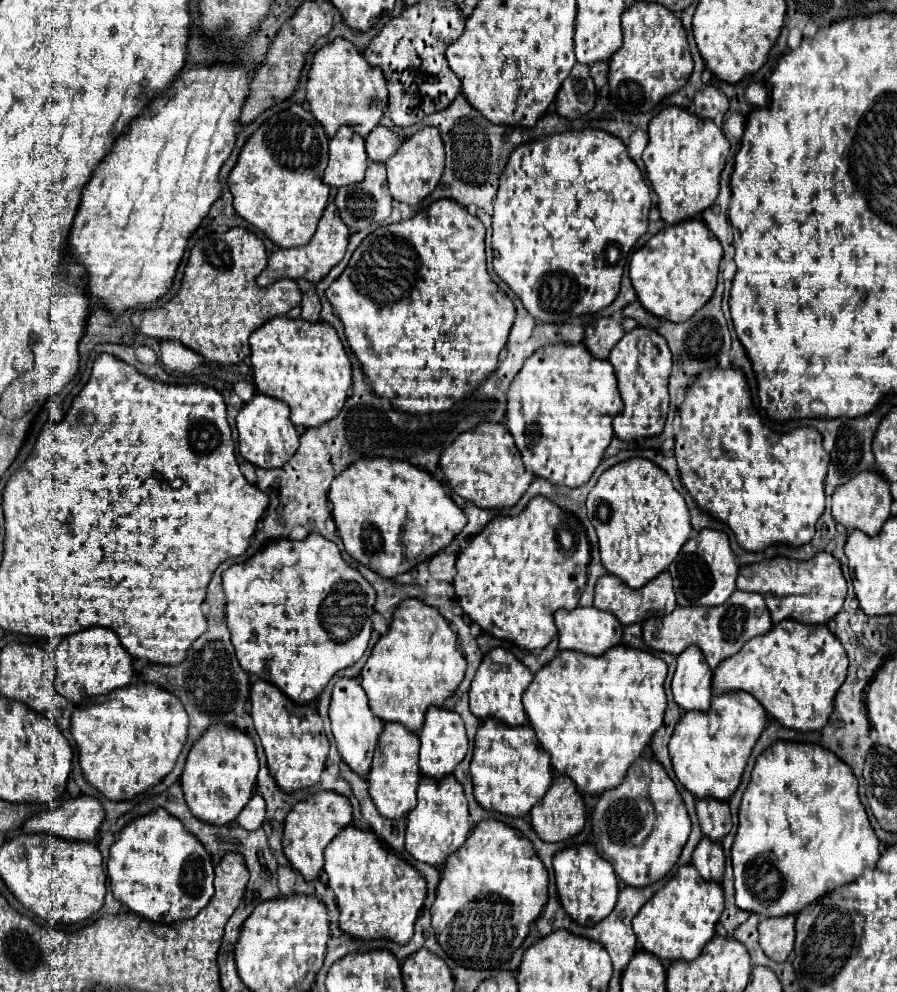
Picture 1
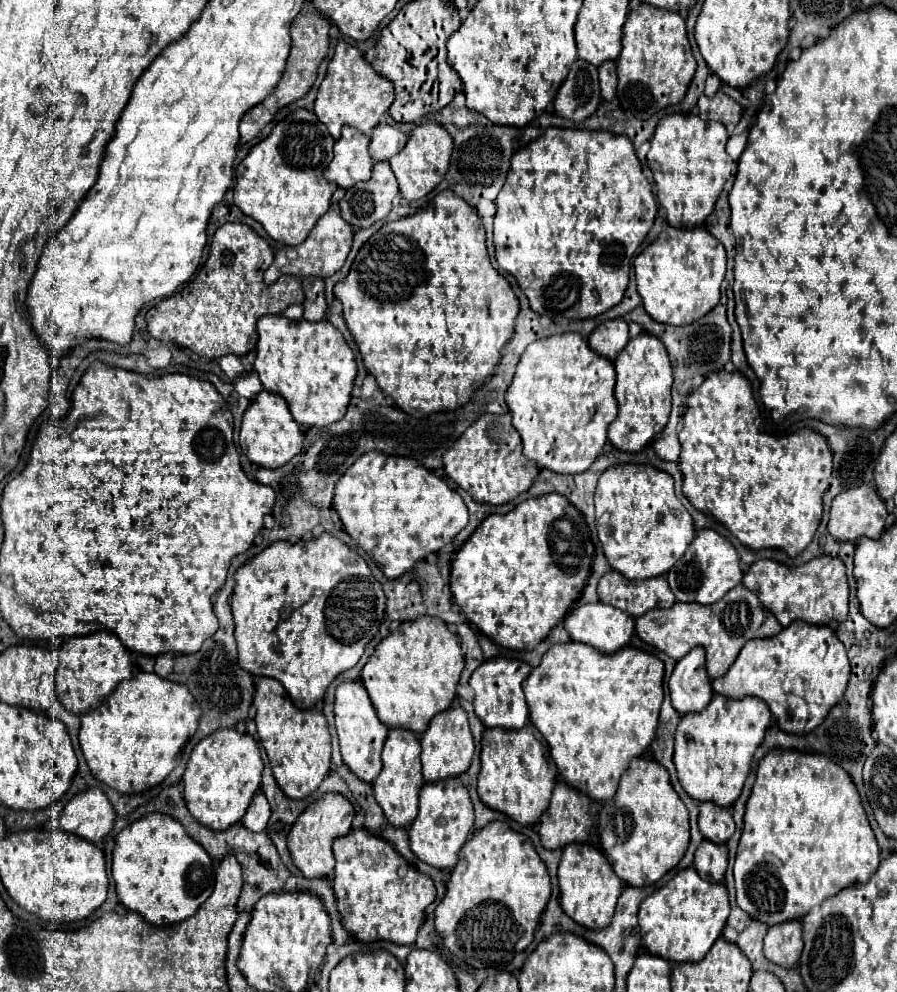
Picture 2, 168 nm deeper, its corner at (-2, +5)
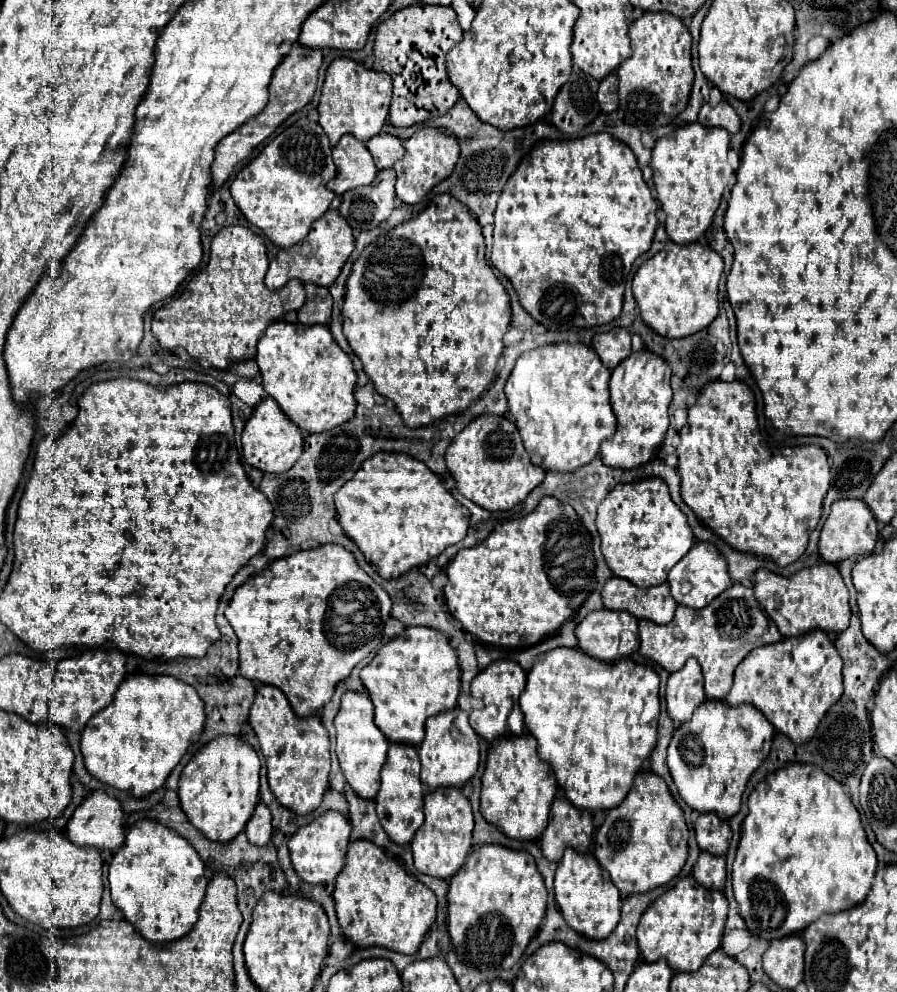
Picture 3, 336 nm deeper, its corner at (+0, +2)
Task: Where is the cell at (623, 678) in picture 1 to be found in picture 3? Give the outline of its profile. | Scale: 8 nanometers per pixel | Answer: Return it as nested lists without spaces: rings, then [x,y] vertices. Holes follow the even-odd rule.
[[[553,648],[545,654],[539,654],[533,662],[533,668],[527,674],[527,686],[521,694],[521,710],[525,714],[525,726],[529,728],[529,732],[537,738],[539,742],[539,758],[543,758],[555,772],[559,786],[563,788],[565,796],[569,798],[569,802],[573,806],[579,806],[579,810],[609,810],[619,806],[619,802],[623,802],[623,798],[627,796],[633,776],[635,772],[641,768],[643,760],[651,754],[651,750],[655,748],[655,740],[657,740],[657,718],[659,718],[659,676],[653,668],[643,666],[633,662],[631,658],[621,658],[615,662],[603,662],[603,660],[595,660],[587,654],[583,654],[579,648]]]

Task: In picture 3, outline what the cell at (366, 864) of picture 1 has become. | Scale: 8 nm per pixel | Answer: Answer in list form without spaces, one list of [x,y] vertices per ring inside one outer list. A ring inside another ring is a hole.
[[[355,840],[349,844],[345,870],[337,876],[333,900],[345,938],[363,948],[385,946],[401,954],[417,952],[437,910],[435,894],[371,840]]]

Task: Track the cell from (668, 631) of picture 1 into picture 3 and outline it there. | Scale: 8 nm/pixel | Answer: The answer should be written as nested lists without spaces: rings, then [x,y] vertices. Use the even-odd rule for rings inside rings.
[[[733,584],[729,590],[725,590],[719,598],[715,598],[707,608],[703,610],[693,610],[687,606],[679,606],[673,620],[669,624],[655,624],[651,620],[641,620],[639,626],[639,652],[651,660],[655,660],[657,664],[661,664],[667,672],[675,672],[679,670],[687,658],[697,658],[697,662],[701,664],[703,670],[703,678],[705,678],[705,694],[707,698],[713,700],[723,700],[727,690],[733,684],[733,672],[737,668],[737,664],[757,646],[765,644],[763,634],[769,628],[769,618],[763,612],[763,608],[759,606],[759,602],[753,596],[753,590],[743,586],[743,584]]]

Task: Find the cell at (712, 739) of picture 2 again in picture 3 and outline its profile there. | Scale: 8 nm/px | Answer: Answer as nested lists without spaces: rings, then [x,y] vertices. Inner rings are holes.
[[[705,700],[695,710],[693,718],[675,730],[671,744],[667,748],[667,766],[683,802],[697,812],[717,812],[719,818],[723,820],[735,816],[739,812],[741,796],[749,776],[759,768],[759,764],[769,754],[773,732],[775,728],[771,726],[771,722],[767,722],[767,718],[751,704],[729,706],[723,700]]]

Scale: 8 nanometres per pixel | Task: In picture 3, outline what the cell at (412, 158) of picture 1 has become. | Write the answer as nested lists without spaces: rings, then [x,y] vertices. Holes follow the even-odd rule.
[[[421,128],[411,138],[405,140],[405,156],[393,164],[393,170],[397,174],[395,184],[397,196],[405,204],[421,202],[435,184],[439,184],[453,172],[457,158],[459,158],[459,144],[453,134],[447,134],[439,128]]]

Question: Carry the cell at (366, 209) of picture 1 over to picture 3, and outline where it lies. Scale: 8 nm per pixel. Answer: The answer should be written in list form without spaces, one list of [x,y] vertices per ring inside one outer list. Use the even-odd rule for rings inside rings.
[[[391,168],[379,170],[369,186],[349,190],[341,198],[339,214],[347,224],[357,232],[371,230],[387,220],[395,206],[395,172]]]

